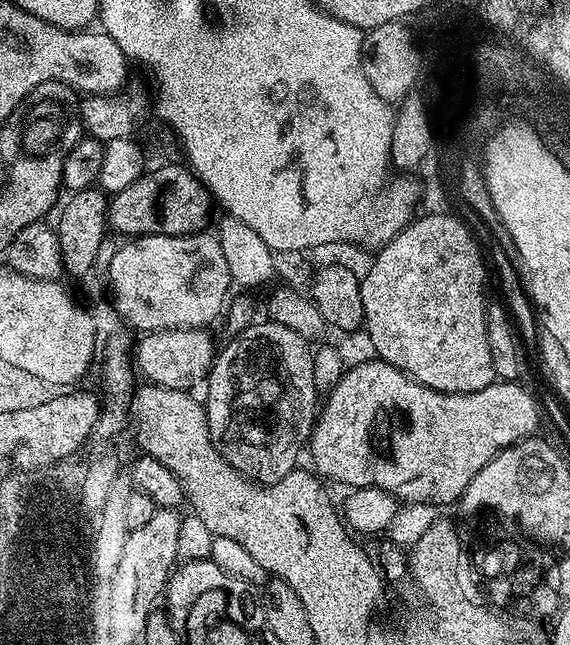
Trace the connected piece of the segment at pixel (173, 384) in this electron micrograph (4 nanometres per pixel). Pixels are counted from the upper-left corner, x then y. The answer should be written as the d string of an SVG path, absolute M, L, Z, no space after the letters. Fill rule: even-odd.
M179 328L150 332L139 337L134 344L134 368L149 384L170 390L192 390L195 384L203 385L208 379L208 369L218 351L212 345L209 333L203 328Z

